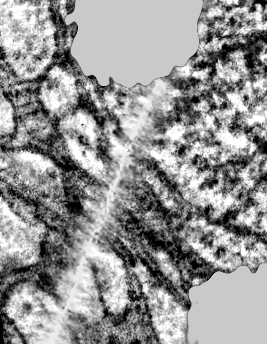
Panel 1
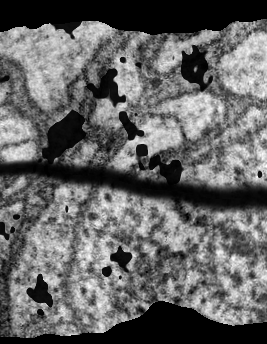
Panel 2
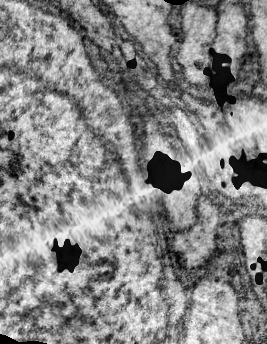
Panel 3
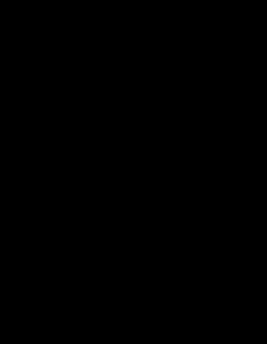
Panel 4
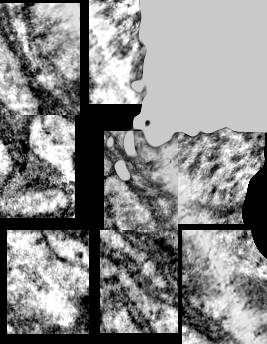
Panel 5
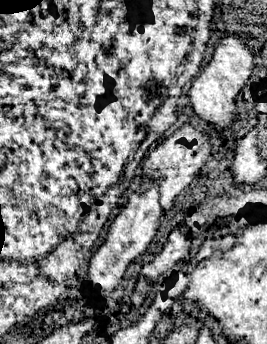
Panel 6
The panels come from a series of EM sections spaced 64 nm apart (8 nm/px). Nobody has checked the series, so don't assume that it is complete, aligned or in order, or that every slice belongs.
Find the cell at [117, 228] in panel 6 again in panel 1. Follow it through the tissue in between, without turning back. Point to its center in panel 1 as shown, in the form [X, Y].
[79, 129]

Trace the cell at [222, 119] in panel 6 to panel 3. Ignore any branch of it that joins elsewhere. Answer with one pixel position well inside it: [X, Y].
[212, 332]

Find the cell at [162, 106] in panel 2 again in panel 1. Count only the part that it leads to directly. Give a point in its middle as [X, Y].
[59, 93]

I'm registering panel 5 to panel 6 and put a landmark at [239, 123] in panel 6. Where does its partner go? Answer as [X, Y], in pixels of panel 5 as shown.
[0, 128]

